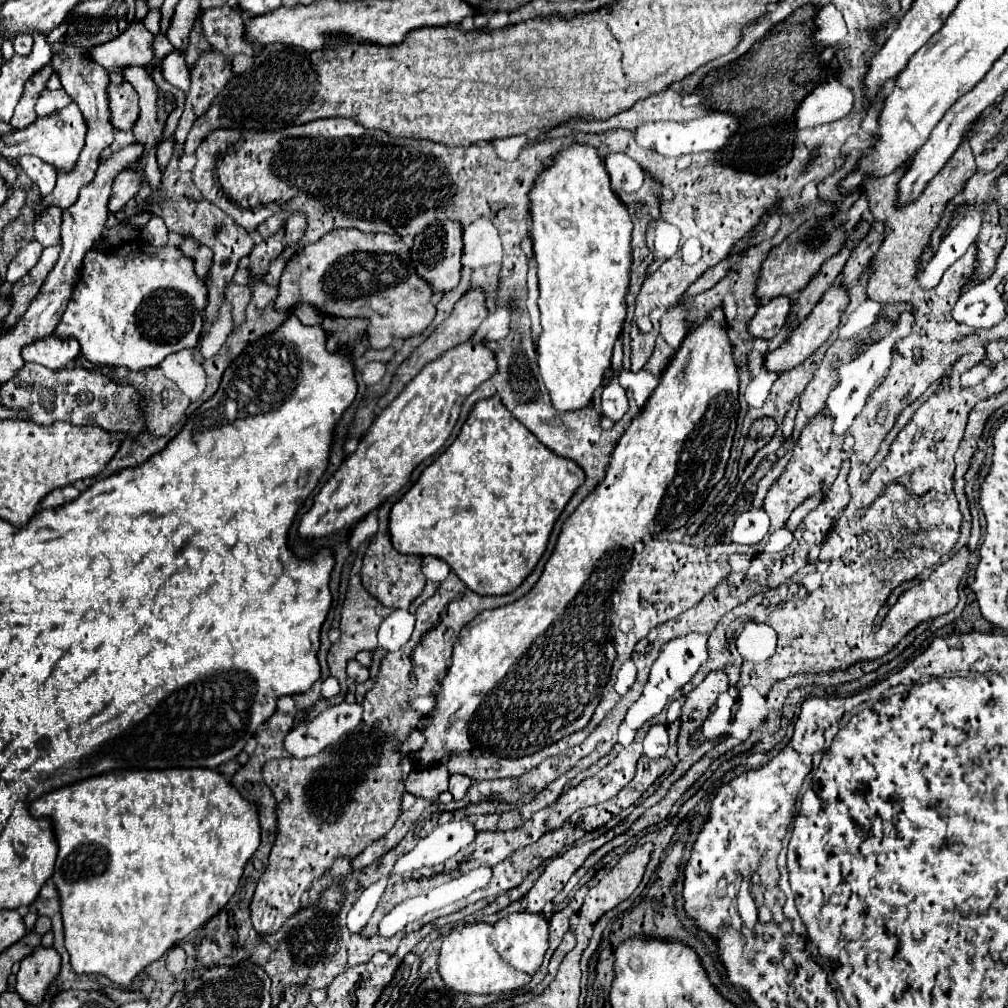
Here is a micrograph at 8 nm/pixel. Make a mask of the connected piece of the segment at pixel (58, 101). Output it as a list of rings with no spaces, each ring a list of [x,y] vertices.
[[[44,90],[36,102],[36,114],[38,116],[46,116],[50,112],[56,112],[58,108],[64,108],[66,104],[70,104],[70,96],[64,92],[64,90],[56,90],[56,92],[50,92],[50,90]]]

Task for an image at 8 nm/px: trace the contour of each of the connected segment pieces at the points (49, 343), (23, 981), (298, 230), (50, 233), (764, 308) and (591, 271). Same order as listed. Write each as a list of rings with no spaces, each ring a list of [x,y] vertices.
[[[52,336],[40,338],[22,348],[22,358],[26,362],[44,364],[50,370],[60,370],[68,362],[76,360],[78,342],[76,340],[54,340]]]
[[[36,948],[20,962],[16,974],[16,992],[30,1004],[40,1004],[44,992],[60,972],[60,956],[54,948]]]
[[[294,212],[290,214],[290,218],[286,220],[286,246],[298,242],[306,230],[306,216],[302,212]]]
[[[50,208],[50,212],[46,212],[42,220],[38,220],[36,240],[44,248],[60,244],[60,224],[62,224],[62,212],[58,212],[58,208]]]
[[[776,296],[774,300],[764,302],[758,312],[748,322],[748,334],[752,338],[774,338],[780,328],[784,326],[786,314],[790,312],[790,298],[788,296]]]
[[[572,144],[568,150],[560,152],[550,168],[538,176],[530,192],[530,204],[540,288],[538,308],[542,332],[536,346],[540,376],[550,392],[552,406],[558,412],[574,412],[590,406],[594,392],[604,386],[612,348],[622,332],[632,266],[632,218],[624,202],[610,190],[610,178],[596,148],[582,144]]]

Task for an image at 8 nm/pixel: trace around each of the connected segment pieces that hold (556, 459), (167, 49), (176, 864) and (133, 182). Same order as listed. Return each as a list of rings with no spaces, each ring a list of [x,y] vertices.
[[[492,396],[492,398],[486,398],[486,400],[480,400],[468,420],[464,422],[458,438],[452,442],[452,446],[448,446],[444,450],[444,454],[440,454],[422,474],[420,478],[416,480],[416,484],[392,506],[390,510],[390,540],[392,540],[392,546],[398,548],[398,552],[406,552],[406,554],[418,554],[418,556],[436,556],[436,558],[442,558],[448,562],[448,566],[464,580],[464,584],[478,592],[478,594],[508,594],[512,592],[514,588],[518,588],[522,584],[522,580],[534,570],[536,562],[540,560],[542,552],[546,550],[546,542],[548,542],[548,536],[554,528],[554,522],[558,520],[558,516],[562,514],[564,506],[568,504],[568,500],[572,498],[572,494],[582,486],[584,482],[584,472],[578,464],[574,464],[572,460],[562,460],[560,456],[554,456],[554,452],[550,452],[544,444],[538,442],[538,438],[526,428],[522,426],[510,412],[506,406],[502,406],[502,400],[498,396]]]
[[[163,34],[155,36],[153,47],[155,56],[154,59],[150,62],[152,67],[158,60],[161,60],[163,57],[167,56],[174,49],[168,38],[166,38],[166,35]]]
[[[170,768],[170,770],[122,770],[122,772],[108,772],[102,776],[92,776],[72,786],[58,788],[54,792],[42,794],[34,804],[30,804],[30,814],[36,818],[50,818],[54,836],[58,842],[58,858],[54,866],[52,880],[56,884],[60,896],[60,912],[64,924],[64,946],[70,954],[70,966],[76,974],[100,974],[108,980],[130,988],[134,978],[144,972],[144,968],[164,956],[178,940],[186,938],[202,924],[206,924],[214,914],[218,914],[232,894],[238,888],[242,878],[244,866],[248,858],[256,852],[260,844],[260,824],[256,808],[240,796],[238,790],[218,772],[210,768]]]
[[[132,170],[118,172],[118,176],[112,182],[112,194],[108,200],[108,210],[112,214],[116,214],[120,208],[124,208],[136,196],[140,184],[142,184],[140,174],[132,172]]]

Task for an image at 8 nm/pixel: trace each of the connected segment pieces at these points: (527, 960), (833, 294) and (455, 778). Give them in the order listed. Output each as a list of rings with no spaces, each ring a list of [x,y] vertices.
[[[512,912],[494,924],[498,954],[516,970],[534,976],[548,948],[548,922],[540,914]]]
[[[834,284],[828,292],[822,294],[822,298],[820,298],[820,302],[814,306],[814,310],[790,332],[790,336],[786,336],[776,350],[772,350],[772,352],[768,352],[768,354],[764,356],[764,366],[766,366],[766,370],[768,370],[768,372],[782,374],[782,372],[788,372],[788,370],[792,370],[794,366],[802,364],[820,344],[824,344],[824,342],[828,340],[830,332],[838,326],[840,316],[842,316],[842,312],[846,310],[848,304],[850,304],[850,298],[848,298],[848,294],[846,294],[846,288],[838,288],[838,284]]]
[[[452,774],[452,776],[450,776],[450,788],[448,788],[448,790],[452,792],[454,800],[462,800],[464,794],[466,794],[466,790],[470,788],[470,784],[472,784],[472,780],[470,780],[468,776]]]

